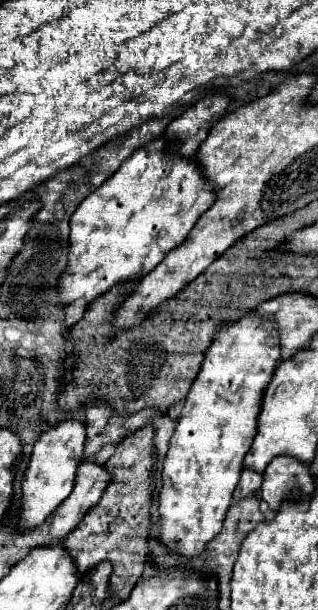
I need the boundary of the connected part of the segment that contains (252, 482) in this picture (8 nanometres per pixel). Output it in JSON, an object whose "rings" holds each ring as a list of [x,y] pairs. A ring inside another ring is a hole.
{"rings":[[[242,471],[240,483],[234,491],[234,501],[240,501],[248,493],[254,493],[256,489],[260,489],[260,485],[262,485],[262,475],[254,475],[254,471]]]}

